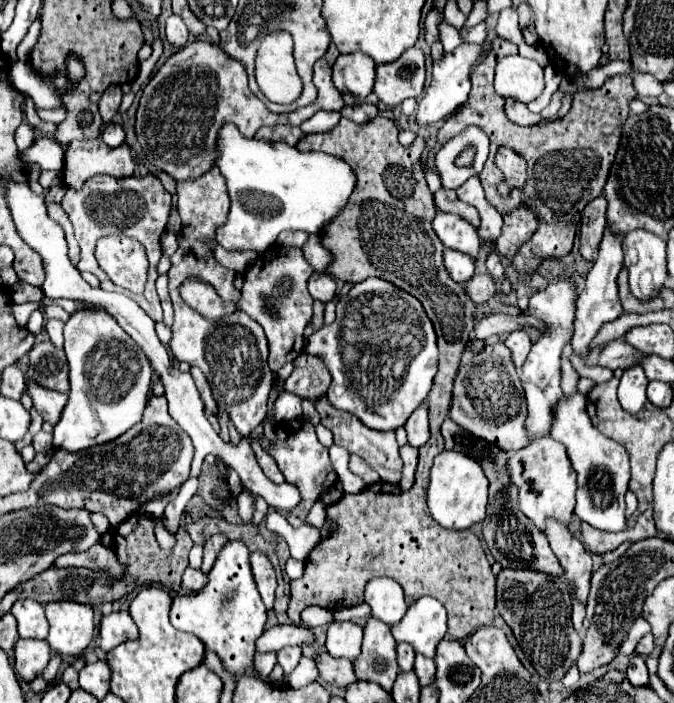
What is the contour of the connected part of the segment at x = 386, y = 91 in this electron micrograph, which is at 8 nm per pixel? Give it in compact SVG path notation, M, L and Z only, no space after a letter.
M409 48L401 58L377 66L375 94L387 106L397 106L405 98L417 98L425 86L425 58L419 48Z

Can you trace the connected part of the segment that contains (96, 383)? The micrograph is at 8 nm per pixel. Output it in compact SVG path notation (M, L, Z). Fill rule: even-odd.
M101 308L73 312L63 336L71 392L61 420L53 428L53 446L79 452L111 442L141 422L153 368L137 342Z

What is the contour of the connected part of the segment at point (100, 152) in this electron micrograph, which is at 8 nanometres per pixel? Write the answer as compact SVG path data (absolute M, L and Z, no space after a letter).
M75 140L65 152L63 182L73 190L81 190L83 182L97 174L127 178L133 176L133 170L135 162L127 144L109 148L97 140Z

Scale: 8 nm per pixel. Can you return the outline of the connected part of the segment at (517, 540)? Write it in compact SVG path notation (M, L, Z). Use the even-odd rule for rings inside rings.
M445 418L445 422L441 424L441 434L445 438L447 450L463 452L463 454L475 458L485 468L485 474L487 474L491 486L489 486L487 516L483 520L483 536L485 536L487 548L493 554L495 562L499 562L503 568L513 568L513 570L531 568L531 570L537 570L543 574L561 576L561 572L565 572L565 570L561 568L557 556L553 554L549 540L533 526L533 522L529 522L529 518L521 516L523 512L517 506L517 488L511 484L511 480L505 472L507 454L501 448L497 448L485 440L475 438L473 434L463 430L459 424L455 424L451 418Z

